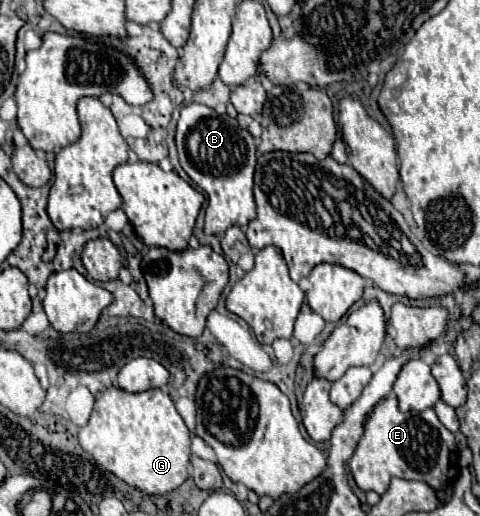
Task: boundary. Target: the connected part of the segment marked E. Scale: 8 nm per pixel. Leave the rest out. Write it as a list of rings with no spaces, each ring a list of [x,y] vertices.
[[[391,393],[379,401],[367,415],[363,435],[357,443],[353,457],[349,459],[353,479],[359,489],[375,491],[383,495],[391,477],[409,481],[423,481],[435,489],[451,485],[457,479],[457,447],[453,433],[437,419],[433,409],[421,413],[401,413],[397,397]]]

